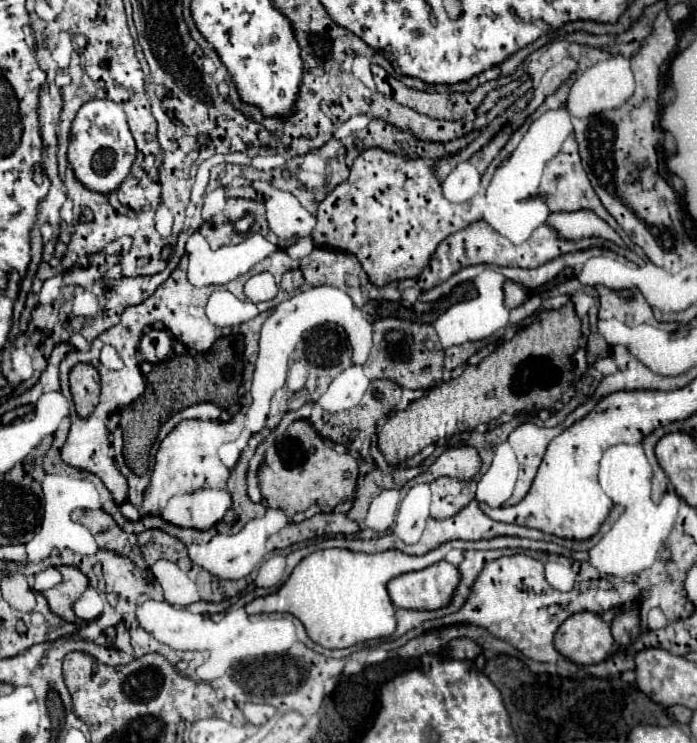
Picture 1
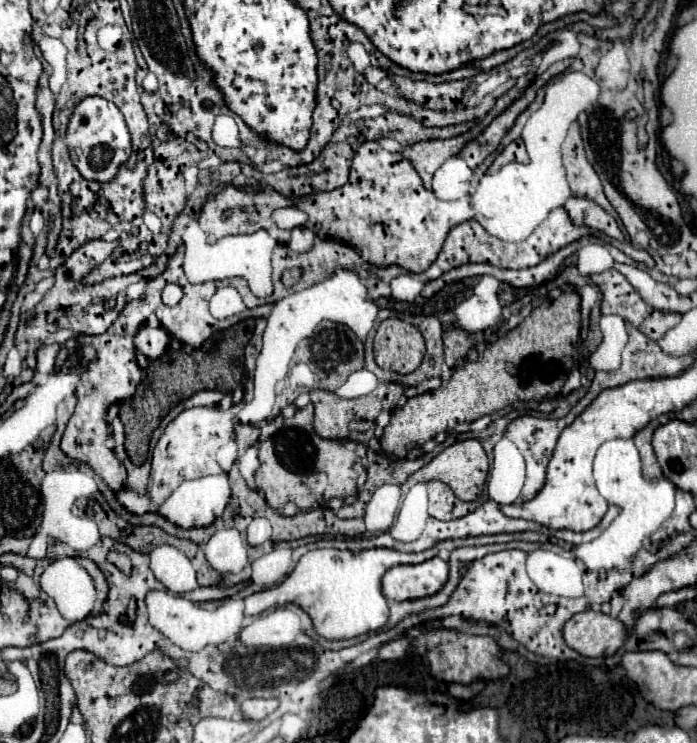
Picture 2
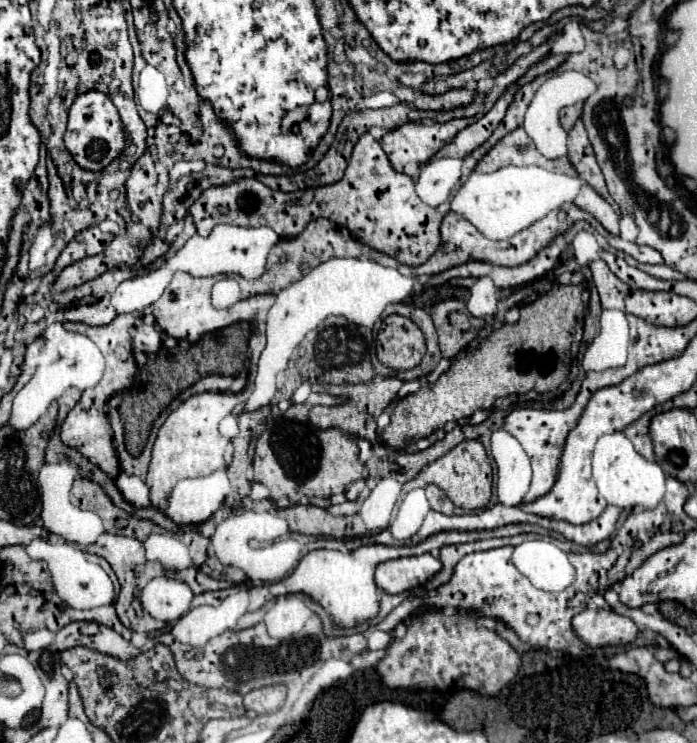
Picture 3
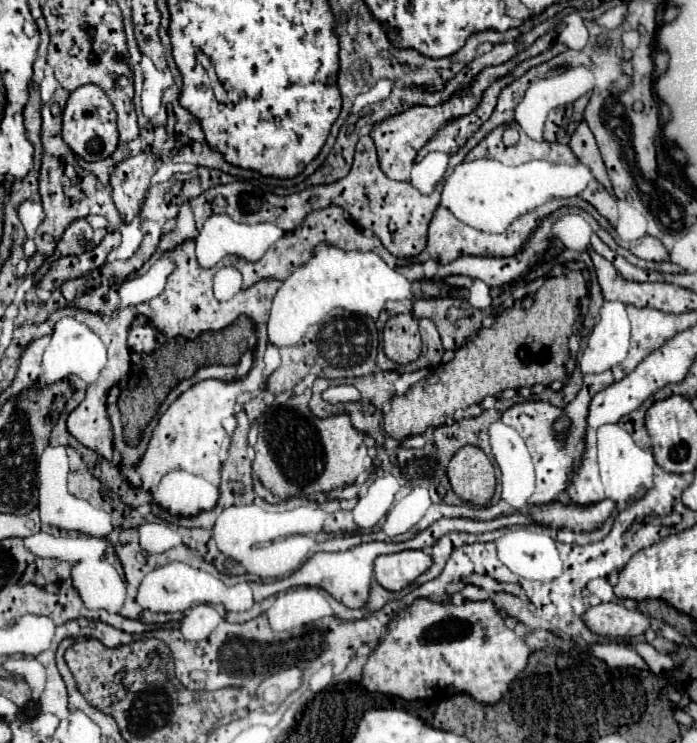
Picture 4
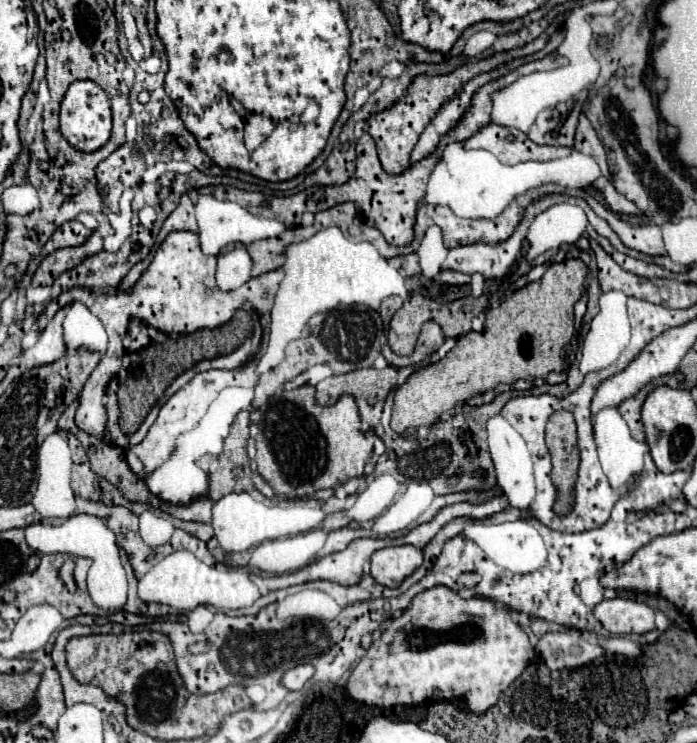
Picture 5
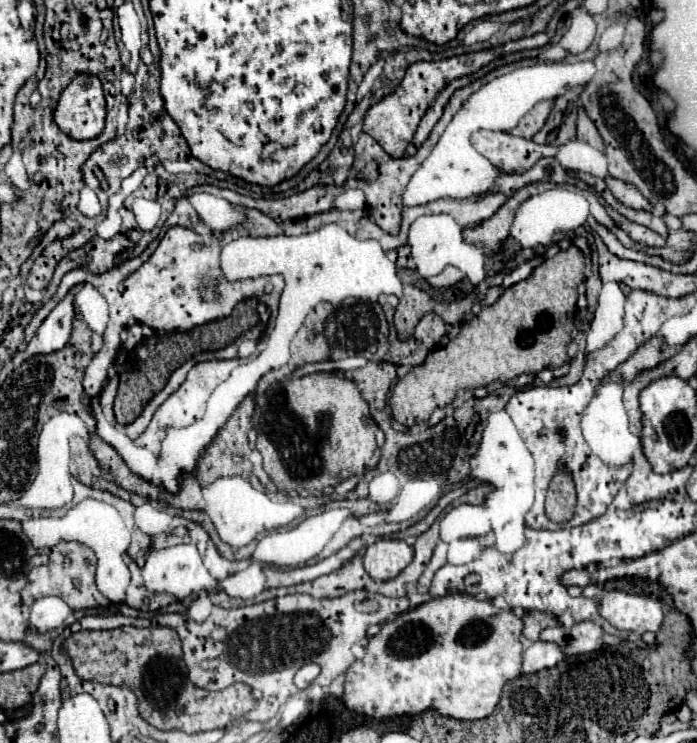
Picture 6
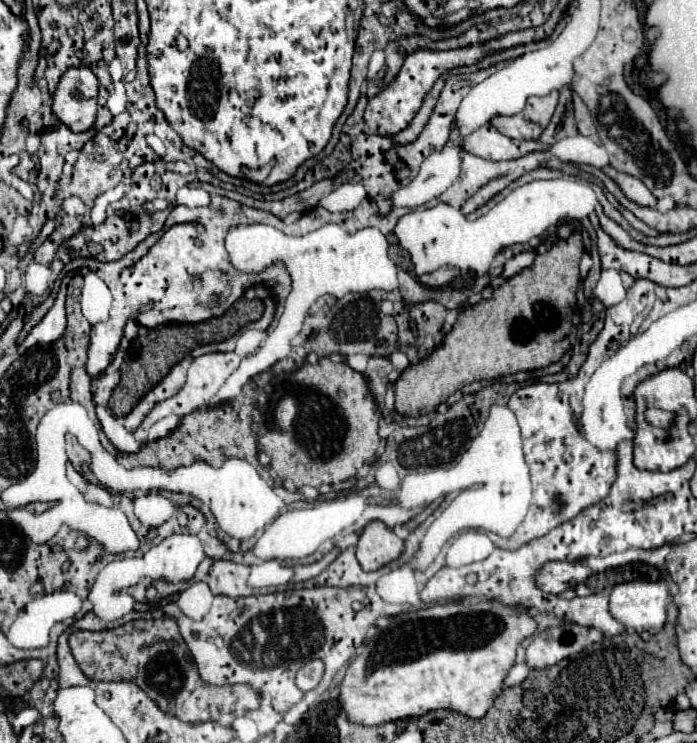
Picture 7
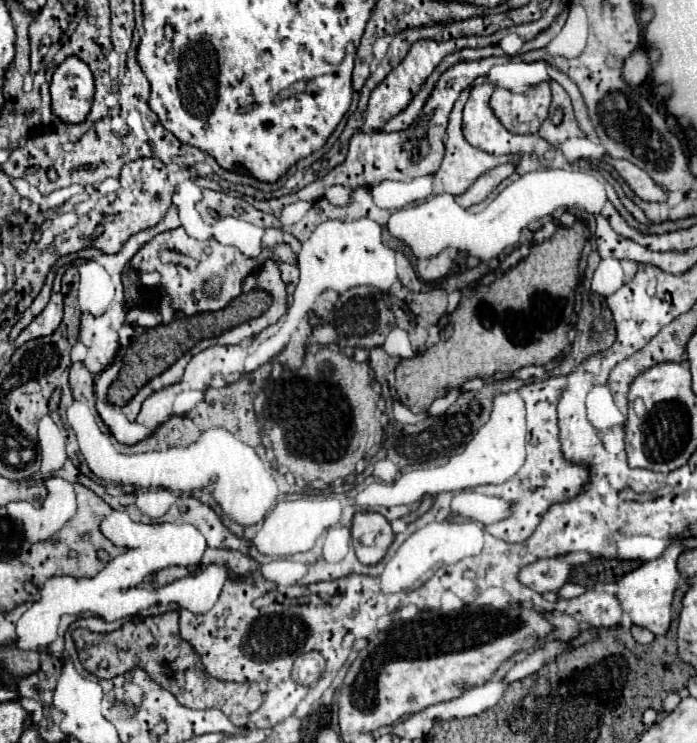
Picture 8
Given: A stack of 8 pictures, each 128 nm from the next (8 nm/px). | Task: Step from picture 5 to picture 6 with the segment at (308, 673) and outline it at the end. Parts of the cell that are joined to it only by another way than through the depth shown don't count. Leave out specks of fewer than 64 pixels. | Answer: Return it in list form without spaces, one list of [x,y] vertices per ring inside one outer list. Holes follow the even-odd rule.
[[[304,664],[304,666],[296,672],[296,676],[294,676],[294,684],[296,684],[298,688],[306,688],[318,674],[320,674],[320,666],[318,666],[318,664]]]

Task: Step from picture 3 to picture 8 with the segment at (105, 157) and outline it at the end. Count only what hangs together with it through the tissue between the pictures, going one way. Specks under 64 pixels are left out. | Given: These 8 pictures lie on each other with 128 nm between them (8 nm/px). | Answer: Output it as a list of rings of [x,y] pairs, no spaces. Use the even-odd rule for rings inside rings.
[[[70,56],[64,60],[52,78],[52,112],[66,124],[80,124],[86,120],[94,100],[94,76],[82,60]]]

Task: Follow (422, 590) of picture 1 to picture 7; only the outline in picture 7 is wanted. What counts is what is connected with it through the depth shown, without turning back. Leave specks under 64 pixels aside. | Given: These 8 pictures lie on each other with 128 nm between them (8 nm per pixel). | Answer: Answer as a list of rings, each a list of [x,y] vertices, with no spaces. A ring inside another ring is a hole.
[[[370,522],[360,534],[356,558],[366,572],[374,572],[404,552],[404,542],[382,522]]]

